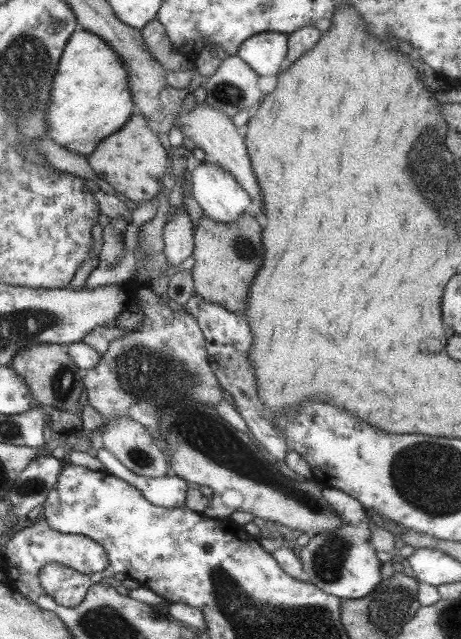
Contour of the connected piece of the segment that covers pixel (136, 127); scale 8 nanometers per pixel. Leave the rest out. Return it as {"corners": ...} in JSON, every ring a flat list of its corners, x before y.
{"corners":[[136,113,131,115,129,123,121,126,117,133,99,141,87,161,91,169,99,175,99,179,107,181,117,193,137,205,156,197,160,191,162,177,169,167,168,152,165,152,159,143,157,133,149,130,145,119]]}

